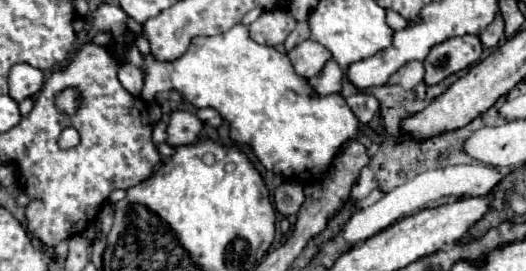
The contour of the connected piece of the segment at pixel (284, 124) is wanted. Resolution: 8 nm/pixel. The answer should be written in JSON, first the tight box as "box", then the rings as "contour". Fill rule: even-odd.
{"box":[125,24,361,184],"contour":[[[243,24],[233,26],[225,34],[193,38],[187,52],[181,58],[175,58],[173,62],[157,62],[153,54],[141,56],[139,50],[129,50],[125,54],[125,60],[129,64],[135,64],[145,74],[145,86],[141,98],[147,104],[153,104],[155,94],[159,92],[177,90],[185,98],[189,98],[189,102],[197,108],[203,106],[215,108],[223,116],[223,120],[229,122],[231,140],[249,146],[269,172],[283,178],[291,178],[301,184],[311,184],[319,180],[323,172],[329,168],[335,154],[341,150],[343,142],[355,138],[361,126],[351,108],[347,106],[347,102],[339,94],[329,94],[325,98],[311,98],[307,80],[295,74],[287,54],[281,54],[271,46],[261,46],[253,42],[249,38],[247,26]]]}

